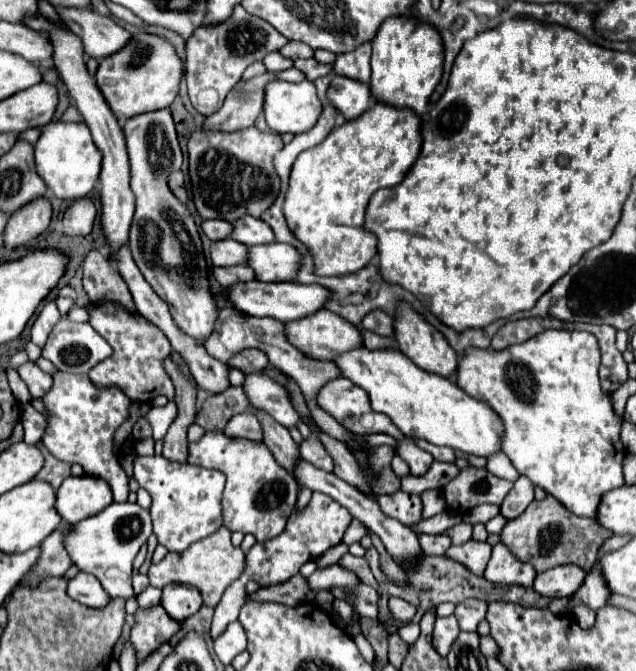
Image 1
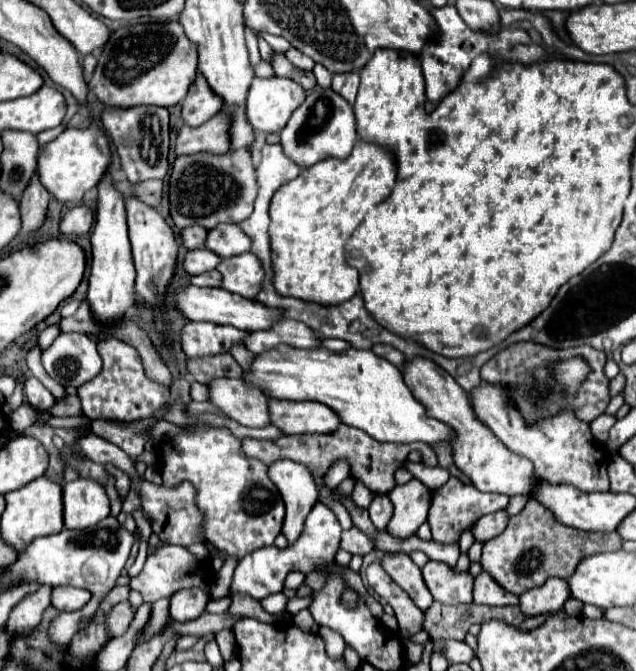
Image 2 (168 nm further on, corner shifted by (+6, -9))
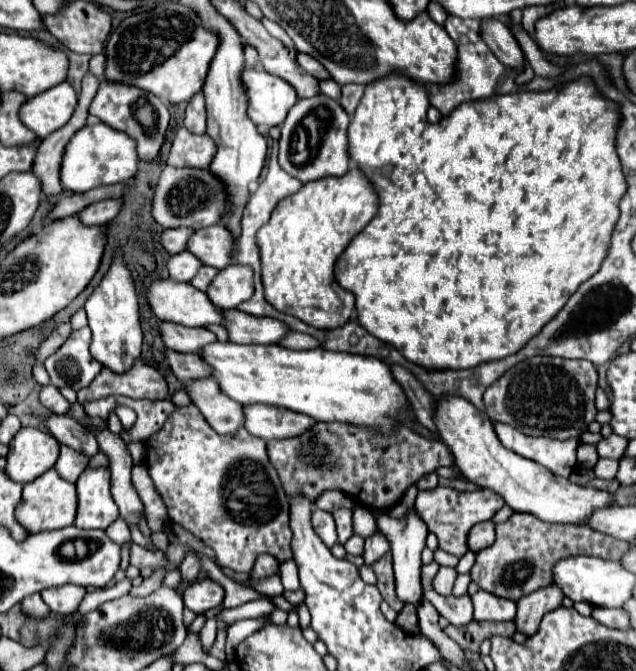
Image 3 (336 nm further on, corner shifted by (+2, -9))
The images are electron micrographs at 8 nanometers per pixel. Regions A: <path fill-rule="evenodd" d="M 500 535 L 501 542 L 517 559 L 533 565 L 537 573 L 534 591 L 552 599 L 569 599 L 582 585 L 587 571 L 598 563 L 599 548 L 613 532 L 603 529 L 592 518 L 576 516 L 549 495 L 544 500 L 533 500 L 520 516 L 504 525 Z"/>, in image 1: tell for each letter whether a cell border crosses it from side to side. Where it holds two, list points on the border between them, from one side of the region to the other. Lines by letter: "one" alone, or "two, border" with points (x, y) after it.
A: two, border (586, 571), (574, 563), (561, 563), (537, 573)

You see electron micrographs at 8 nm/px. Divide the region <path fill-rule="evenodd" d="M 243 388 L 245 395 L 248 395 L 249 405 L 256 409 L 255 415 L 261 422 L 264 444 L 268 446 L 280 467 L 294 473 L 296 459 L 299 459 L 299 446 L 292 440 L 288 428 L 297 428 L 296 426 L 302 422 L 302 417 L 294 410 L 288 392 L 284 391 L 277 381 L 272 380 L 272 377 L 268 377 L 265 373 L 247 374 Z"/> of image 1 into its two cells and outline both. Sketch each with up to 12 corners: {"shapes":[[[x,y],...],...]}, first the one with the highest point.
{"shapes":[[[247,374],[243,388],[252,408],[286,429],[302,417],[288,392],[267,374]],[[261,409],[264,444],[285,471],[294,473],[299,446],[289,430]]]}

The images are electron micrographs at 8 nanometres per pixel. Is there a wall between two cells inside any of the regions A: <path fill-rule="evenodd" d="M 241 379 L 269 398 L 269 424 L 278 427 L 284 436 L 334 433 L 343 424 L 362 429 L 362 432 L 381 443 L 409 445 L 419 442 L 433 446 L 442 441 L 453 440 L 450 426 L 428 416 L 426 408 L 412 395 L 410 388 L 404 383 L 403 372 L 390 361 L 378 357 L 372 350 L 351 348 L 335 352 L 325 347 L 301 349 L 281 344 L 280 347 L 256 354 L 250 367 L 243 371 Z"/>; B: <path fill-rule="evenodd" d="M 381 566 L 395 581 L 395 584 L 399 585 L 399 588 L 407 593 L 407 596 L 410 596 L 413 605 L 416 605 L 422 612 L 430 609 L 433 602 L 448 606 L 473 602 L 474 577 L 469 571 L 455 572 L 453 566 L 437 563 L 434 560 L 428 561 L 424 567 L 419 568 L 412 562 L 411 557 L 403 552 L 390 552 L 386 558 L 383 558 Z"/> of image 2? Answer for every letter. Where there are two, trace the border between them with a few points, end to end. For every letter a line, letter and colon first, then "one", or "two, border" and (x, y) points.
A: two, border (269, 400), (313, 400), (323, 403), (334, 413), (340, 424)
B: two, border (421, 568), (421, 578), (434, 601)

